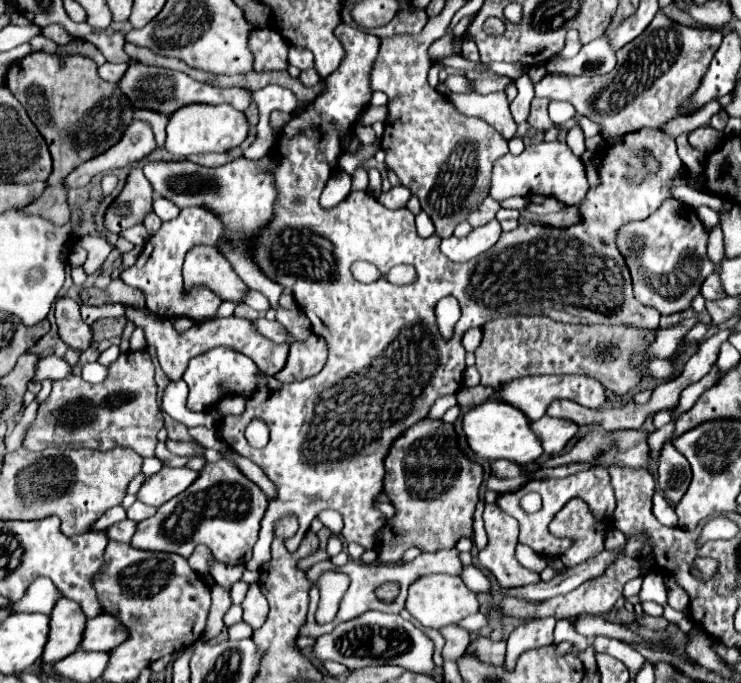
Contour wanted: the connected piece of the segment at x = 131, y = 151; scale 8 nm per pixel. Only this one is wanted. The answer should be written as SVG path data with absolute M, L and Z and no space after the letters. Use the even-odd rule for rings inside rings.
M134 120L128 126L128 132L124 132L122 140L116 146L112 146L110 150L106 150L104 154L92 158L88 162L80 164L78 168L74 168L68 178L68 186L70 188L86 186L94 176L134 164L134 162L146 158L148 154L152 154L156 148L158 146L156 146L150 124L142 122L142 120Z

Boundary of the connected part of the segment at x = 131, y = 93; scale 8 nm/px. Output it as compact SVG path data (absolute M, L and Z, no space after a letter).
M132 64L126 72L126 76L120 80L120 88L132 100L132 104L136 104L136 108L152 108L152 110L160 110L166 114L172 114L180 106L186 106L192 102L206 102L206 104L228 102L236 110L242 110L242 112L248 110L248 106L252 104L252 90L248 90L248 88L216 88L210 84L196 82L182 72L152 68L146 64Z

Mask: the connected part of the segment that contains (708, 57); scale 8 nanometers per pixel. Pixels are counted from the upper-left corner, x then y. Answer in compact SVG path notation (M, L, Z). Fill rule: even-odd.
M658 10L650 26L616 52L616 66L610 74L594 78L548 74L536 84L536 96L568 100L578 114L600 126L602 140L640 128L662 128L666 122L682 116L684 100L698 90L718 48L720 30L682 26Z

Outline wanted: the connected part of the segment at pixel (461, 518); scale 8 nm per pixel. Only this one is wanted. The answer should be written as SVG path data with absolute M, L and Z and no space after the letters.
M424 418L420 422L438 422L440 424L440 438L434 438L438 434L434 434L436 426L428 428L428 432L410 432L412 428L408 428L408 432L404 436L400 436L400 440L396 440L396 444L392 444L390 448L390 454L386 458L386 478L384 478L384 492L390 496L394 508L396 508L396 516L392 520L388 520L388 524L384 526L384 530L380 530L380 534L376 534L376 543L378 547L377 560L384 563L400 562L401 558L409 548L416 546L420 552L438 552L438 550L448 550L448 548L454 548L456 542L464 536L472 536L472 524L474 524L474 512L476 512L476 504L478 504L478 494L480 494L480 486L484 482L484 468L478 464L478 462L472 462L466 458L466 454L460 450L458 446L458 436L454 432L454 424L446 424L442 420L430 420L430 418Z

